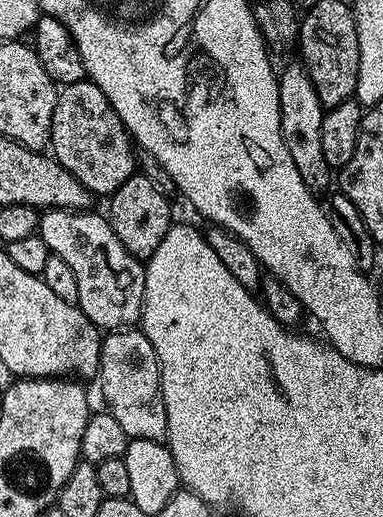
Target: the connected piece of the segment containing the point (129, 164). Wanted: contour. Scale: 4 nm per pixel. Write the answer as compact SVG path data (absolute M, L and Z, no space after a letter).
M88 78L77 83L62 86L57 93L55 113L51 117L51 133L49 134L49 147L52 158L63 165L74 177L88 189L94 196L108 197L135 174L135 144L126 131L119 113L111 109L111 101L103 97L103 89L95 85Z

